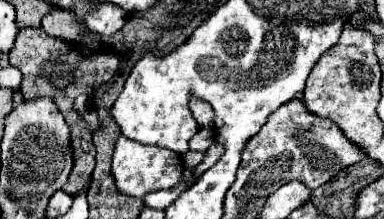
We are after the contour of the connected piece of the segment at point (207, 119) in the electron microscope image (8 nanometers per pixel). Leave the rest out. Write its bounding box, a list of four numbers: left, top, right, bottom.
[189,97,213,129]

